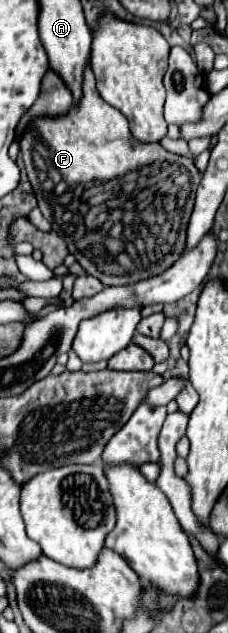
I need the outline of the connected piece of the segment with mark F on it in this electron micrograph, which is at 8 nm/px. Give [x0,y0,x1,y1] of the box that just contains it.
[19,66,202,286]

